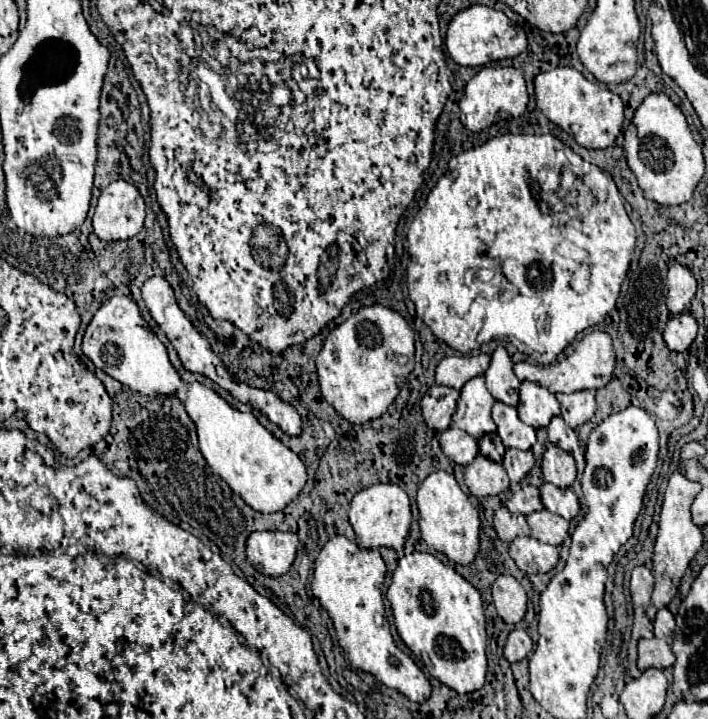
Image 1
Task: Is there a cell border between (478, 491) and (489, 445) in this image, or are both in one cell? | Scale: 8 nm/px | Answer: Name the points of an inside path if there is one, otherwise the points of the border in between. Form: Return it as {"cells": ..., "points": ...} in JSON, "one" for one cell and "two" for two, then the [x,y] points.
{"cells":"two","points":[[479,453],[482,454],[482,456],[486,456],[487,459],[493,460],[495,463],[502,463]]}

